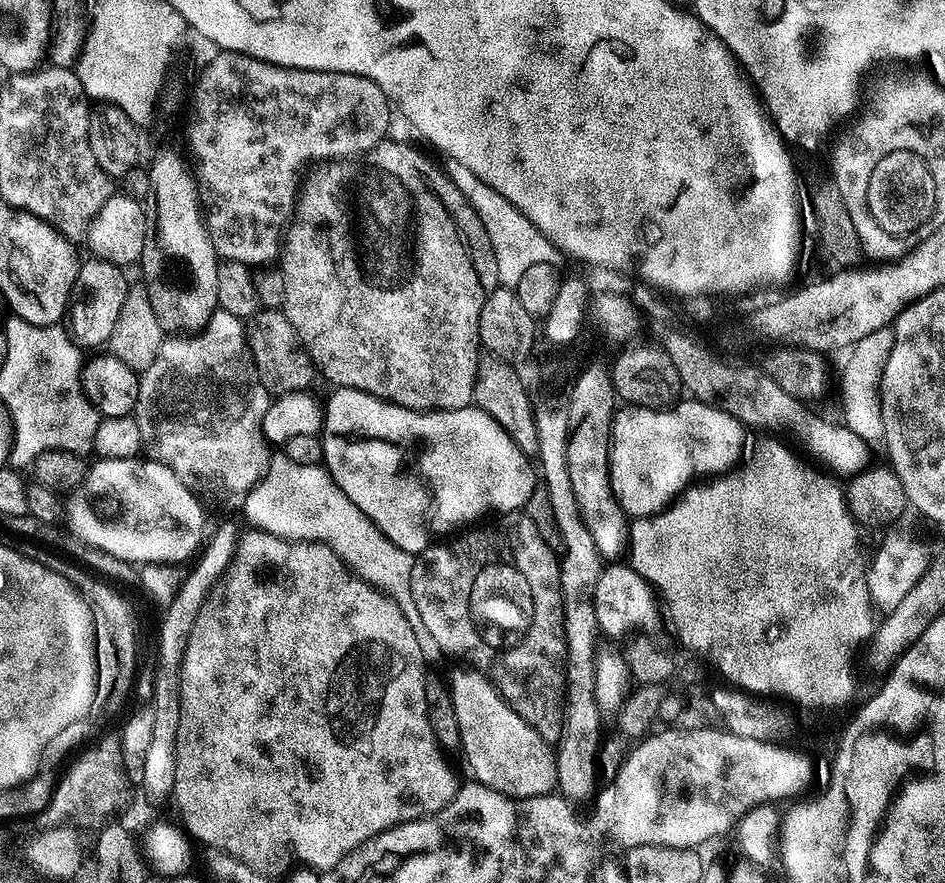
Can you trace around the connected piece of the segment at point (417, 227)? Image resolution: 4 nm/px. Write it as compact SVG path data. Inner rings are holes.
M385 138L363 153L362 158L347 161L348 172L331 172L324 168L321 172L309 171L302 180L302 202L294 209L294 219L287 225L286 235L282 240L282 255L278 260L278 270L285 278L285 300L282 307L284 317L294 326L299 347L308 353L319 375L325 376L336 388L353 388L366 394L387 400L403 408L413 408L416 412L445 412L455 408L467 408L472 404L474 382L478 362L482 355L478 318L482 314L486 295L482 282L478 282L478 273L470 263L470 254L458 234L458 226L446 214L446 206L422 182L422 174L408 160L408 156L398 153L404 144Z

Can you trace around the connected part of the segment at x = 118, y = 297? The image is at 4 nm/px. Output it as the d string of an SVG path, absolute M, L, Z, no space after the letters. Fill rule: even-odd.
M88 258L81 263L66 313L67 331L81 349L96 348L99 344L100 347L107 345L130 287L130 280L120 272L123 272L121 265L111 264L99 258Z

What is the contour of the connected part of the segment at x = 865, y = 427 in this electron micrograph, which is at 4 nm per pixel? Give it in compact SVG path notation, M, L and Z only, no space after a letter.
M890 326L882 330L874 330L861 341L852 345L847 353L847 360L840 376L840 398L842 400L842 417L845 427L857 434L870 446L879 445L885 436L883 429L880 384L882 374L885 372L886 361L893 350L895 329Z

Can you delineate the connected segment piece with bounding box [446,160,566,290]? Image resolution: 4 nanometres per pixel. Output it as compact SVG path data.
M448 160L446 171L454 186L458 186L462 194L466 194L470 206L478 210L482 226L486 226L486 235L490 238L490 246L494 246L494 258L498 261L498 278L503 287L515 290L522 279L522 273L541 262L558 269L565 267L564 253L557 250L554 242L550 242L550 238L546 238L542 230L538 230L538 226L534 226L534 222L530 222L530 218L526 218L526 214L518 210L518 206L506 202L506 198L502 198L502 194L498 194L494 186L486 186L486 182L482 182L482 178L478 178L478 174L473 174L467 166L462 166L462 162Z

